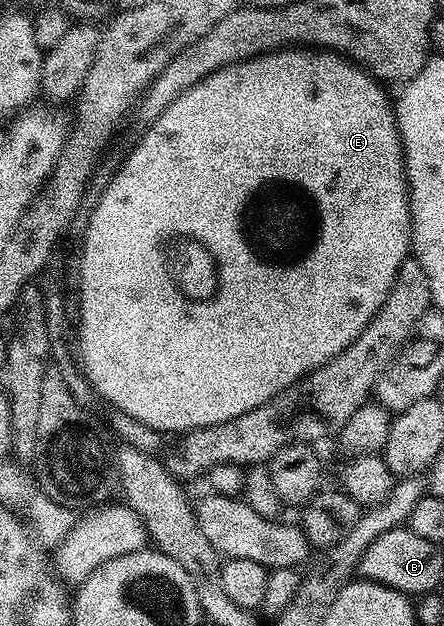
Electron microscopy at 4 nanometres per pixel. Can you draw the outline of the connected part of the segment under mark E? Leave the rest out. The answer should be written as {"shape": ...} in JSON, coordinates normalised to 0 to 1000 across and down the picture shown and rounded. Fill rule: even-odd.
{"shape":[[[649,75],[649,77],[642,77],[642,78],[624,78],[624,80],[619,80],[619,83],[615,83],[615,85],[590,85],[590,86],[588,86],[588,88],[586,88],[586,89],[583,89],[583,91],[563,91],[563,93],[561,93],[561,96],[556,96],[556,97],[536,97],[536,99],[534,99],[534,101],[525,101],[525,102],[523,102],[523,104],[518,104],[518,105],[516,105],[516,107],[507,107],[507,109],[505,109],[505,110],[493,110],[493,112],[491,112],[491,113],[489,113],[489,115],[484,115],[484,117],[482,117],[482,118],[480,118],[480,120],[471,120],[471,121],[468,121],[468,123],[466,123],[466,125],[464,125],[464,126],[459,126],[459,129],[455,129],[455,131],[453,131],[453,133],[444,133],[444,134],[441,134],[441,136],[439,136],[439,137],[437,137],[437,139],[432,139],[432,142],[428,142],[428,144],[426,144],[426,145],[417,145],[417,147],[414,147],[414,149],[410,149],[410,150],[408,150],[408,152],[405,152],[405,153],[403,153],[403,157],[401,157],[401,158],[399,158],[399,160],[394,160],[394,161],[392,161],[392,163],[390,163],[390,165],[381,165],[381,171],[378,171],[378,173],[376,173],[376,176],[374,176],[374,177],[372,177],[372,179],[369,179],[369,181],[367,181],[367,182],[365,182],[365,184],[360,184],[360,187],[356,187],[356,190],[351,190],[351,192],[349,192],[349,193],[342,193],[342,195],[338,195],[338,198],[333,198],[333,200],[331,200],[331,201],[329,201],[329,206],[331,206],[331,214],[327,214],[327,216],[324,216],[324,219],[322,219],[322,220],[318,220],[318,222],[315,222],[315,225],[313,225],[313,227],[309,227],[309,228],[306,228],[306,232],[304,232],[304,240],[300,240],[300,241],[297,241],[297,244],[295,244],[295,246],[291,246],[291,248],[288,248],[288,251],[286,251],[286,252],[282,252],[282,254],[279,254],[279,257],[277,257],[277,265],[273,265],[273,267],[270,267],[270,270],[268,270],[268,272],[264,272],[264,273],[261,273],[261,276],[259,276],[259,278],[255,278],[255,280],[252,280],[252,283],[250,283],[250,291],[245,291],[245,292],[243,292],[243,296],[241,296],[241,297],[236,297],[236,299],[234,299],[234,302],[232,302],[232,310],[227,310],[227,312],[225,312],[225,315],[223,315],[223,323],[218,323],[218,324],[216,324],[216,327],[214,327],[214,335],[209,335],[209,337],[207,337],[207,335],[203,335],[203,340],[200,340],[200,345],[198,345],[198,348],[196,348],[196,358],[194,358],[194,361],[191,361],[191,371],[196,371],[196,374],[191,374],[191,375],[189,375],[189,379],[187,379],[187,398],[189,398],[189,401],[191,401],[191,403],[196,403],[196,404],[241,404],[241,406],[236,406],[236,407],[234,407],[234,411],[232,411],[232,419],[223,419],[223,417],[205,417],[205,411],[203,411],[203,407],[200,407],[200,406],[196,406],[196,404],[187,404],[187,406],[182,406],[182,407],[180,407],[180,411],[178,411],[178,417],[180,417],[180,420],[182,420],[182,422],[187,422],[187,423],[196,423],[196,422],[198,422],[198,423],[196,423],[196,430],[198,430],[198,431],[196,431],[196,430],[187,430],[187,431],[182,431],[182,433],[180,433],[180,436],[178,436],[178,494],[180,494],[180,500],[178,500],[178,506],[180,506],[180,510],[182,510],[182,511],[187,511],[187,513],[189,513],[189,516],[191,516],[191,518],[196,518],[196,519],[205,519],[205,532],[196,532],[196,534],[191,534],[191,535],[189,535],[189,532],[187,532],[187,534],[185,534],[185,537],[180,537],[180,538],[178,538],[178,540],[176,540],[176,543],[178,543],[178,553],[180,553],[180,567],[182,567],[182,569],[185,569],[185,570],[187,570],[187,596],[189,596],[189,599],[191,599],[191,601],[194,601],[194,602],[196,602],[196,605],[198,605],[198,610],[200,610],[200,613],[203,613],[203,615],[205,615],[205,620],[207,620],[207,621],[209,621],[209,623],[212,623],[212,626],[214,626],[214,628],[216,628],[216,629],[221,629],[221,633],[223,633],[223,634],[227,634],[227,633],[232,633],[232,634],[234,634],[234,637],[236,637],[236,639],[241,639],[241,641],[243,641],[243,644],[245,644],[245,645],[250,645],[250,647],[252,647],[252,649],[250,649],[250,650],[248,650],[248,652],[250,652],[250,653],[252,653],[252,655],[259,655],[259,657],[266,657],[266,658],[273,658],[273,660],[279,660],[279,661],[282,661],[282,663],[300,663],[300,669],[309,669],[309,671],[311,671],[311,673],[315,673],[315,674],[318,674],[318,676],[327,676],[327,677],[329,677],[329,679],[333,679],[333,681],[336,681],[336,682],[345,682],[345,684],[347,684],[347,685],[351,685],[351,687],[354,687],[354,688],[356,688],[356,692],[365,692],[365,693],[369,693],[369,695],[383,695],[383,692],[394,692],[394,693],[392,693],[392,695],[410,695],[410,693],[414,693],[414,692],[419,692],[419,690],[423,690],[423,688],[428,688],[428,687],[432,687],[432,685],[459,685],[459,684],[462,684],[462,682],[471,682],[471,681],[473,681],[473,679],[486,679],[486,677],[489,677],[489,676],[507,676],[507,674],[509,674],[509,673],[514,673],[514,671],[516,671],[516,669],[534,669],[534,663],[552,663],[552,657],[570,657],[570,650],[588,650],[588,649],[590,649],[590,647],[592,647],[592,645],[595,645],[595,644],[599,644],[599,642],[601,642],[601,641],[604,641],[604,639],[606,639],[606,637],[615,637],[615,636],[617,636],[617,634],[619,634],[619,633],[624,633],[624,631],[626,631],[626,629],[628,629],[628,628],[640,628],[640,626],[642,626],[642,623],[646,623],[646,621],[649,621],[649,620],[651,620],[651,617],[655,617],[655,615],[664,615],[664,613],[667,613],[667,612],[669,612],[669,610],[671,610],[671,609],[673,609],[673,607],[676,607],[676,605],[680,605],[680,602],[687,602],[687,601],[691,601],[691,597],[694,597],[694,596],[700,596],[700,594],[705,594],[705,593],[707,593],[707,591],[709,591],[709,589],[721,589],[721,586],[725,586],[725,585],[727,585],[727,583],[730,583],[730,581],[732,581],[732,580],[741,580],[741,573],[750,573],[750,572],[752,572],[752,570],[757,570],[757,569],[759,569],[759,567],[768,567],[768,561],[777,561],[777,554],[786,554],[786,548],[795,548],[795,546],[797,546],[797,545],[800,545],[800,538],[802,538],[802,535],[804,535],[804,534],[809,534],[809,530],[811,530],[811,529],[815,529],[815,526],[820,526],[820,524],[822,524],[822,522],[824,522],[824,519],[829,519],[829,518],[831,518],[831,516],[833,516],[833,514],[836,514],[836,511],[838,511],[838,510],[840,510],[840,503],[849,503],[849,497],[851,497],[851,495],[854,495],[854,492],[856,492],[856,490],[858,490],[858,489],[860,489],[860,487],[863,487],[863,486],[865,486],[865,484],[867,484],[867,478],[869,478],[869,476],[872,476],[872,473],[876,473],[876,470],[878,470],[878,468],[881,468],[881,460],[883,460],[883,458],[885,458],[885,452],[887,452],[887,450],[890,450],[890,447],[892,447],[892,446],[894,446],[894,439],[896,439],[896,438],[899,438],[899,428],[901,428],[901,427],[903,427],[903,425],[908,425],[908,419],[910,419],[910,417],[914,417],[914,415],[919,415],[919,411],[921,411],[921,399],[923,399],[923,396],[926,396],[926,313],[923,313],[923,312],[919,312],[919,310],[917,310],[917,276],[914,276],[914,273],[912,273],[912,272],[908,272],[908,230],[905,230],[905,228],[903,228],[903,222],[901,222],[901,220],[899,220],[899,204],[896,204],[896,203],[894,203],[894,196],[892,196],[892,195],[890,195],[890,171],[887,171],[887,166],[885,166],[885,161],[883,161],[883,157],[881,157],[881,155],[878,155],[878,153],[876,153],[876,155],[874,155],[874,157],[872,157],[872,149],[869,149],[869,145],[867,145],[867,144],[863,144],[863,142],[869,142],[869,141],[865,141],[865,137],[863,137],[863,136],[860,136],[860,134],[856,134],[856,131],[851,131],[851,129],[847,129],[847,128],[845,128],[845,125],[842,125],[842,123],[838,123],[838,121],[836,121],[836,118],[833,118],[833,117],[829,117],[829,115],[827,115],[827,112],[822,112],[822,110],[815,110],[815,109],[813,109],[813,105],[811,105],[811,104],[804,104],[804,102],[797,102],[797,101],[793,101],[793,99],[791,99],[791,97],[788,97],[788,96],[784,96],[784,93],[779,93],[779,91],[775,91],[775,89],[773,89],[773,86],[768,86],[768,85],[757,85],[757,83],[752,83],[752,81],[739,81],[739,80],[732,80],[732,78],[714,78],[714,77],[707,77],[707,75]],[[601,283],[664,283],[664,289],[682,289],[682,296],[691,296],[691,300],[694,300],[694,302],[700,302],[700,304],[703,304],[703,307],[707,307],[707,308],[709,308],[709,315],[712,315],[712,316],[714,316],[714,319],[716,319],[716,326],[714,326],[714,337],[716,337],[716,339],[718,339],[718,364],[716,364],[716,372],[714,372],[714,375],[712,375],[712,393],[709,393],[709,396],[707,396],[707,399],[705,399],[705,403],[700,403],[700,404],[696,404],[696,406],[689,406],[689,407],[682,407],[682,409],[676,409],[676,411],[673,411],[673,412],[671,412],[671,415],[667,415],[667,417],[673,417],[673,419],[669,419],[669,420],[667,420],[667,423],[646,423],[646,425],[637,425],[637,423],[608,423],[608,420],[606,420],[606,419],[601,419],[601,417],[608,417],[608,415],[601,415],[601,414],[588,414],[588,411],[586,411],[586,406],[581,406],[581,404],[559,404],[559,406],[556,406],[556,391],[547,391],[547,379],[538,379],[538,334],[547,334],[547,315],[556,315],[556,308],[561,308],[561,307],[563,307],[563,305],[565,305],[565,302],[568,302],[568,300],[570,300],[570,297],[572,297],[572,296],[583,296],[583,289],[592,289],[592,288],[597,288],[597,286],[599,286],[599,284],[601,284]],[[383,379],[399,379],[399,380],[396,380],[396,382],[428,382],[428,383],[435,383],[435,385],[441,385],[441,387],[444,387],[444,388],[448,388],[448,390],[457,390],[457,391],[459,391],[459,395],[462,395],[462,396],[466,396],[466,398],[468,398],[468,399],[471,399],[471,403],[475,403],[475,404],[480,404],[480,406],[482,406],[482,407],[493,407],[493,409],[486,409],[486,412],[484,412],[484,420],[486,420],[486,430],[489,430],[489,433],[491,433],[491,435],[493,435],[493,462],[491,462],[491,463],[489,463],[489,465],[486,465],[486,468],[484,468],[484,473],[482,473],[482,474],[477,474],[477,476],[475,476],[475,479],[473,479],[473,481],[430,481],[430,479],[428,479],[428,476],[423,476],[423,474],[419,474],[419,473],[414,473],[414,471],[412,471],[412,468],[408,468],[408,466],[405,466],[405,458],[403,458],[403,455],[401,455],[401,454],[396,454],[396,450],[394,450],[394,449],[392,449],[392,447],[390,447],[390,442],[387,442],[387,438],[385,438],[385,442],[383,442],[383,439],[381,439],[381,438],[376,438],[376,423],[374,423],[374,420],[372,420],[372,419],[367,419],[367,414],[365,414],[365,407],[367,407],[367,390],[372,390],[372,388],[374,388],[374,385],[376,385],[376,383],[381,383],[381,382],[383,382]],[[498,404],[532,404],[532,406],[534,406],[534,407],[547,407],[547,409],[541,409],[541,412],[543,412],[543,414],[541,414],[541,417],[536,417],[536,414],[534,414],[534,412],[529,412],[529,411],[500,411],[500,407],[498,407]]]}

